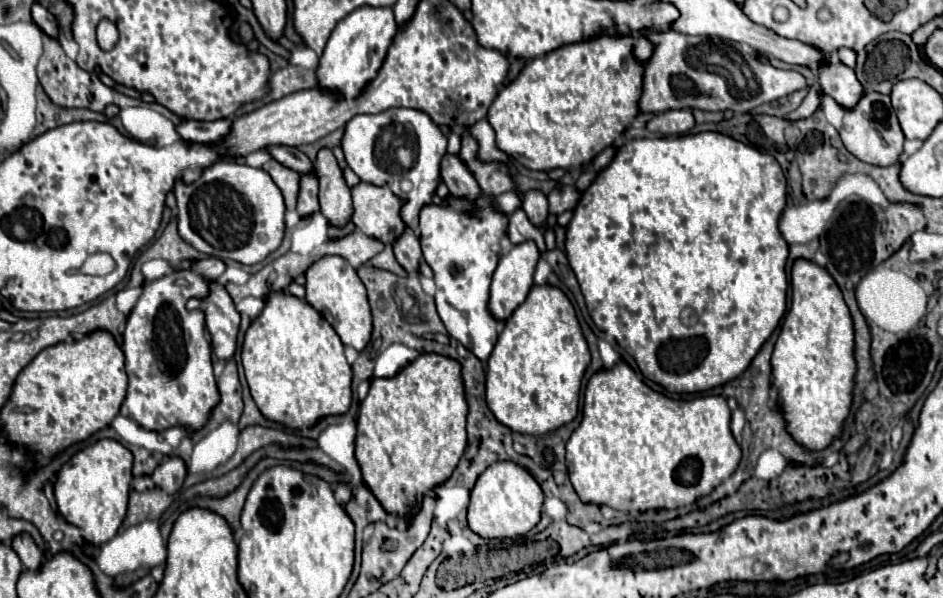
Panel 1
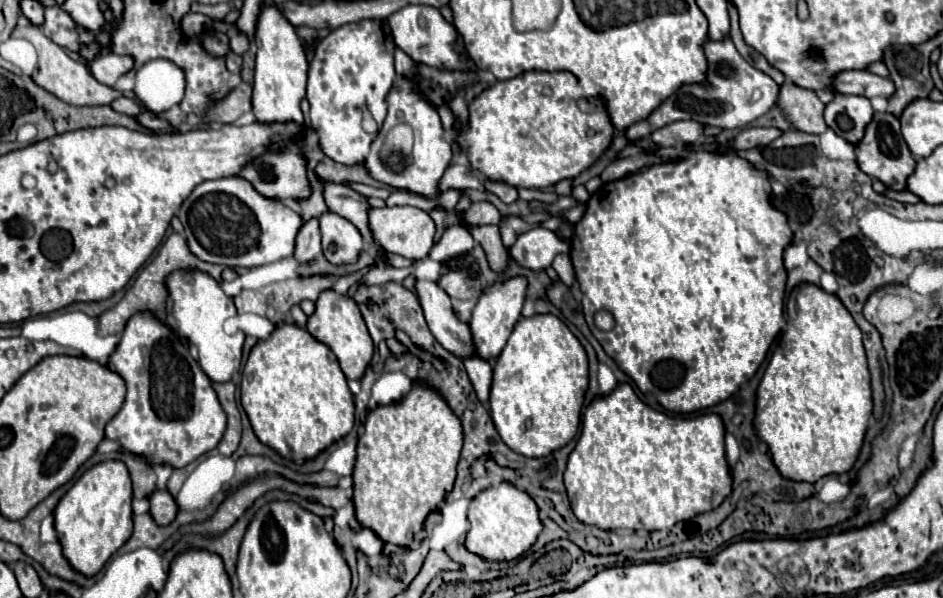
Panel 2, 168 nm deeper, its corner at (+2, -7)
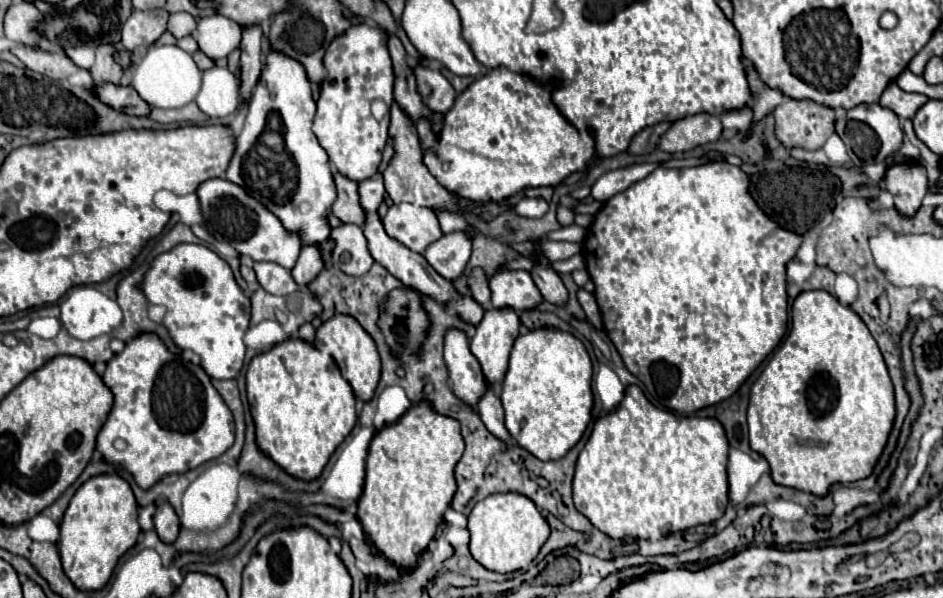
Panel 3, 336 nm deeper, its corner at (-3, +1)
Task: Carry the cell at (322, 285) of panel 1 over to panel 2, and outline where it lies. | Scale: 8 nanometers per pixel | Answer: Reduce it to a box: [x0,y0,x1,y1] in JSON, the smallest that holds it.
[306,289,374,379]

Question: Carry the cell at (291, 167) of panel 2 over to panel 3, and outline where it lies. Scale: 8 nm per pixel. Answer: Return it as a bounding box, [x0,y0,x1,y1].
[225,53,337,267]

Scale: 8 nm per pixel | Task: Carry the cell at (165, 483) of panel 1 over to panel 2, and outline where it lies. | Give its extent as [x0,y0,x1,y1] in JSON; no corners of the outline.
[150,489,178,525]

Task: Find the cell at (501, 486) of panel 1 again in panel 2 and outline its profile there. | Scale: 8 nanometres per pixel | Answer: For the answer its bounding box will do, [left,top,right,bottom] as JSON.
[466,481,542,561]

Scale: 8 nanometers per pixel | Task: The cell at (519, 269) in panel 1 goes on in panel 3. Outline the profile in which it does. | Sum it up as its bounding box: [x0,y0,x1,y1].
[469,309,519,389]

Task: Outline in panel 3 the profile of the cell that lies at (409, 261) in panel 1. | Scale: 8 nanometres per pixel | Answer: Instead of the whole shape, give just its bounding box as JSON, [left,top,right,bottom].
[445,329,485,409]

